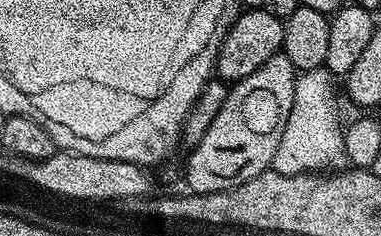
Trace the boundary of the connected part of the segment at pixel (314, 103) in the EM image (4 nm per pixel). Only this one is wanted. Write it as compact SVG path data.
M325 66L314 70L303 70L294 80L294 99L292 112L284 124L284 136L276 148L272 168L281 174L309 174L311 172L330 172L347 165L344 150L343 123L334 119L335 75Z

